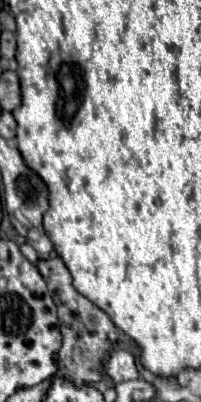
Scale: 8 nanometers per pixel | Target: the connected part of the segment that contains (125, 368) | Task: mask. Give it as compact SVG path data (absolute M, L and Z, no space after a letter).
M112 350L106 362L106 374L118 384L124 380L136 380L140 374L136 370L134 356L128 350Z

